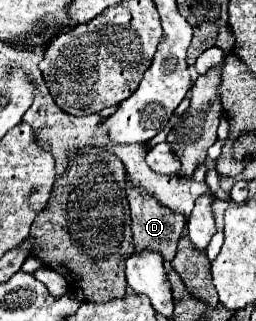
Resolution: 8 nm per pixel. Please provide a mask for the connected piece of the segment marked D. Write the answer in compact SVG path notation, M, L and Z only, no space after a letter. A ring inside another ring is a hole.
M133 186L129 190L129 206L131 206L131 230L133 230L133 240L135 240L135 250L139 248L155 248L161 252L161 256L171 262L175 252L177 252L177 240L185 230L185 216L181 212L173 212L165 206L159 204L159 200Z

